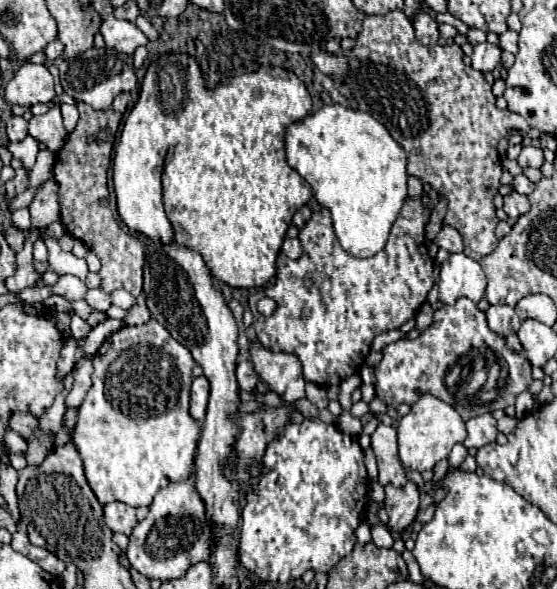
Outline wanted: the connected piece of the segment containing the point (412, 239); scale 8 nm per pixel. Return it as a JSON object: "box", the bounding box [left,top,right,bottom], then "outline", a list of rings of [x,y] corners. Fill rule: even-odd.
{"box":[250,197,434,389],"outline":[[[420,197],[406,199],[398,219],[392,225],[386,247],[370,259],[354,259],[340,247],[332,229],[330,211],[320,209],[312,213],[310,221],[298,233],[302,255],[298,259],[288,259],[284,253],[280,253],[276,261],[276,281],[250,297],[250,311],[254,315],[252,327],[256,329],[258,341],[276,353],[296,353],[304,367],[304,379],[324,389],[330,385],[340,385],[346,377],[358,373],[366,355],[370,353],[374,337],[390,329],[400,329],[408,319],[412,319],[434,285],[434,263],[428,257],[424,241],[428,215],[430,213],[422,205]],[[262,297],[272,297],[278,303],[278,309],[270,317],[256,311],[256,303]]]}

